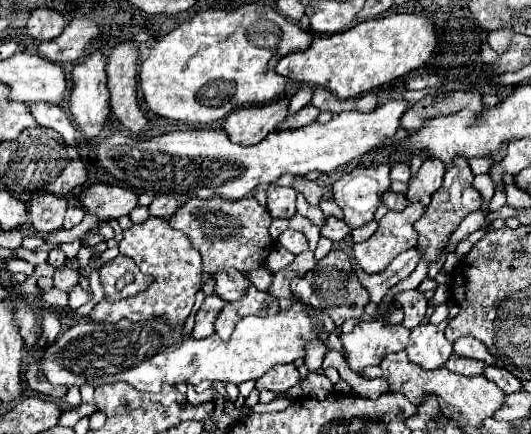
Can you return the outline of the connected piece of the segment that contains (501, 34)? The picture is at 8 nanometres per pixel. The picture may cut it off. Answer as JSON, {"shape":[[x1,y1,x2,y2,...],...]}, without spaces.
{"shape":[[503,27,503,29,491,31,489,37,487,37,487,41,489,41,489,45,491,45,499,55,503,55,503,53,509,49,509,45,511,45,513,35,515,35,513,27]]}

